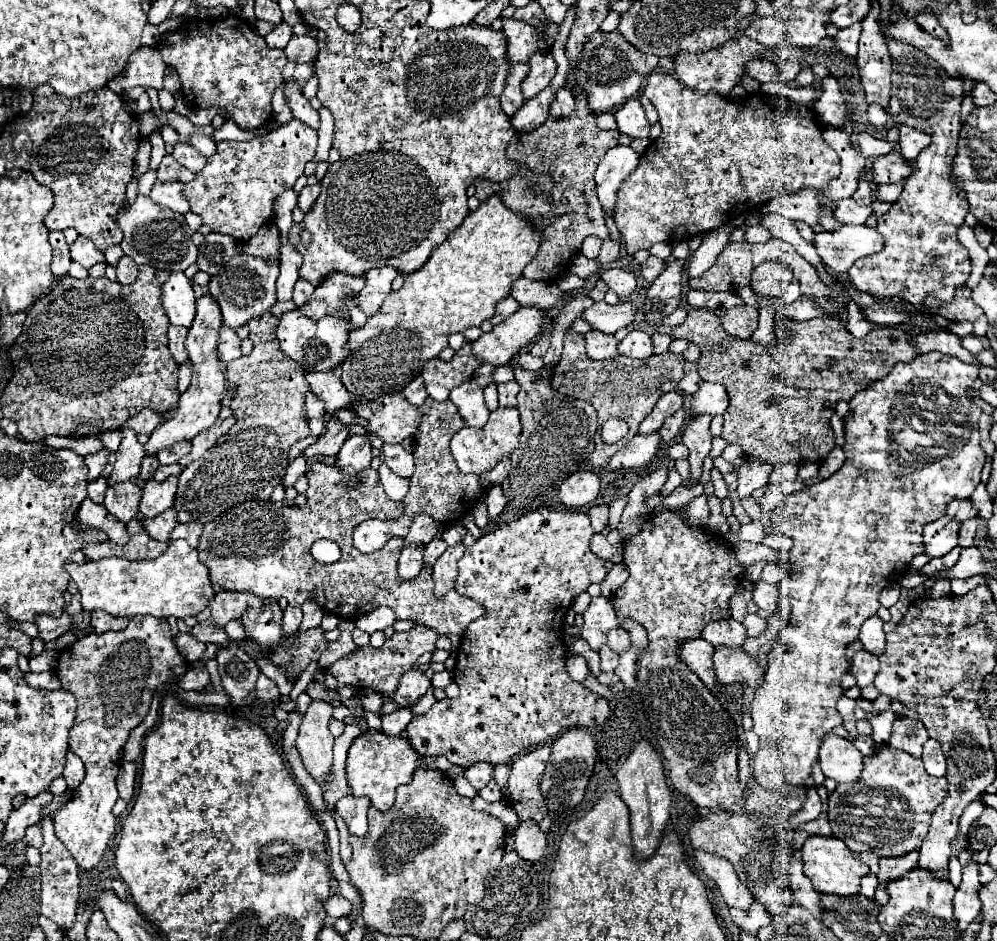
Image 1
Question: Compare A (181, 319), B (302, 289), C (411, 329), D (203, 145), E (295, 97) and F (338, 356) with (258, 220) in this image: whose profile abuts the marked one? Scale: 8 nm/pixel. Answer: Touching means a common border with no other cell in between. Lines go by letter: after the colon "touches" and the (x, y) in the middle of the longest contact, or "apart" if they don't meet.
A: apart
B: apart
C: apart
D: touches (215, 151)
E: touches (304, 124)
F: apart

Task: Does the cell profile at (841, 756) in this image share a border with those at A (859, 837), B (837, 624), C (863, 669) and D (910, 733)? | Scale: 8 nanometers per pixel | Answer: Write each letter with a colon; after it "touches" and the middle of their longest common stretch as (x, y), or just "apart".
A: touches (858, 778)
B: touches (821, 743)
C: apart
D: apart

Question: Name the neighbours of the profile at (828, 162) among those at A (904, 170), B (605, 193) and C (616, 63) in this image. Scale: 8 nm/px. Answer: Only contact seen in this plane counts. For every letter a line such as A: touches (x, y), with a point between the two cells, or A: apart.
A: apart
B: touches (622, 183)
C: touches (645, 83)

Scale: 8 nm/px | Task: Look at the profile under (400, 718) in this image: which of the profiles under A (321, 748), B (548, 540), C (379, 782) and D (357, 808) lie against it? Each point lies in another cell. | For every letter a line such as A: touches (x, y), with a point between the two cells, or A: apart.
A: apart
B: touches (408, 724)
C: touches (390, 735)
D: apart

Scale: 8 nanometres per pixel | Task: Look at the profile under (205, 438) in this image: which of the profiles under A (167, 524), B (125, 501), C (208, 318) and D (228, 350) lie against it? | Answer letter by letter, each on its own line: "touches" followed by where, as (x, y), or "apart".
A: apart
B: apart
C: touches (204, 430)
D: apart

